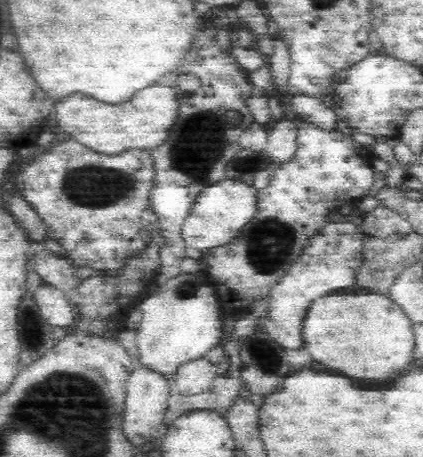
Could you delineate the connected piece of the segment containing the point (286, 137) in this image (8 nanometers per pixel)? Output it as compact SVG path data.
M283 117L275 121L272 129L267 130L266 148L264 151L268 152L273 160L284 162L289 161L295 156L298 149L296 136L298 135L299 124L299 121L291 121Z

